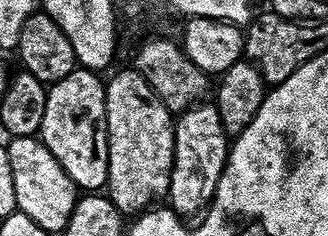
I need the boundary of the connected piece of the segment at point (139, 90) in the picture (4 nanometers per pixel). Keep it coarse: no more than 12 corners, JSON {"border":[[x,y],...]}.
{"border":[[126,66],[105,85],[107,195],[169,194],[174,113]]}

